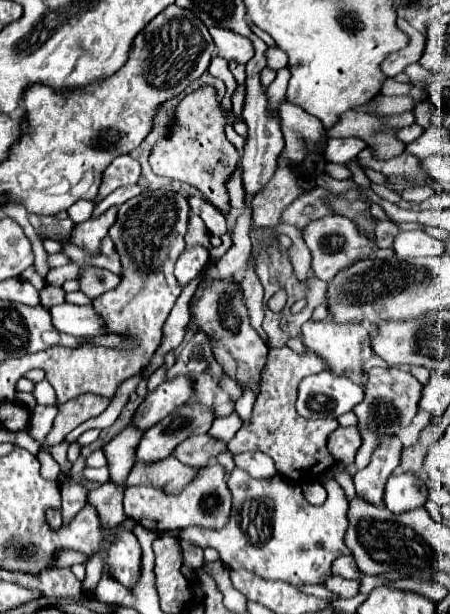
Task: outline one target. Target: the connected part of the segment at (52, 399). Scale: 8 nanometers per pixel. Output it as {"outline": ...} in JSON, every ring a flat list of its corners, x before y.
{"outline":[[40,381,34,391,32,391,34,399,38,401,38,405,56,405,56,395,54,395,54,389,50,387,48,381]]}

